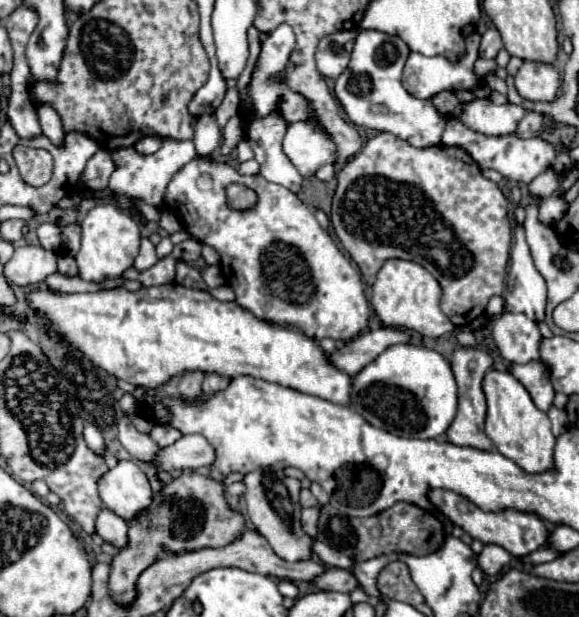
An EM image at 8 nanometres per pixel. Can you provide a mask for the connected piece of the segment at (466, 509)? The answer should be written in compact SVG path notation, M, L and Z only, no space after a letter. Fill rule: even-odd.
M431 490L429 492L431 502L455 524L461 526L467 534L471 534L475 540L481 540L483 544L497 544L505 548L511 556L527 556L533 550L545 546L549 540L549 530L545 522L537 514L527 514L527 512L517 512L517 510L503 510L503 512L483 512L477 508L473 502L467 498L451 492L451 490Z

